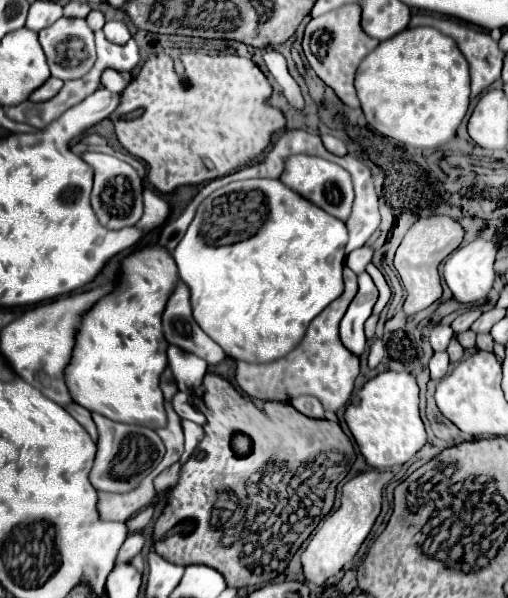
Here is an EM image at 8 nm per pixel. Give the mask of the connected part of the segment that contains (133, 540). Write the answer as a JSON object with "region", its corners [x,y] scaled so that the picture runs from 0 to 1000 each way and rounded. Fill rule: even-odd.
{"region":[[[262,891],[250,898],[250,905],[242,908],[242,915],[234,918],[230,925],[230,935],[226,935],[226,945],[230,941],[254,941],[278,918],[281,918],[281,895],[278,891]]]}

